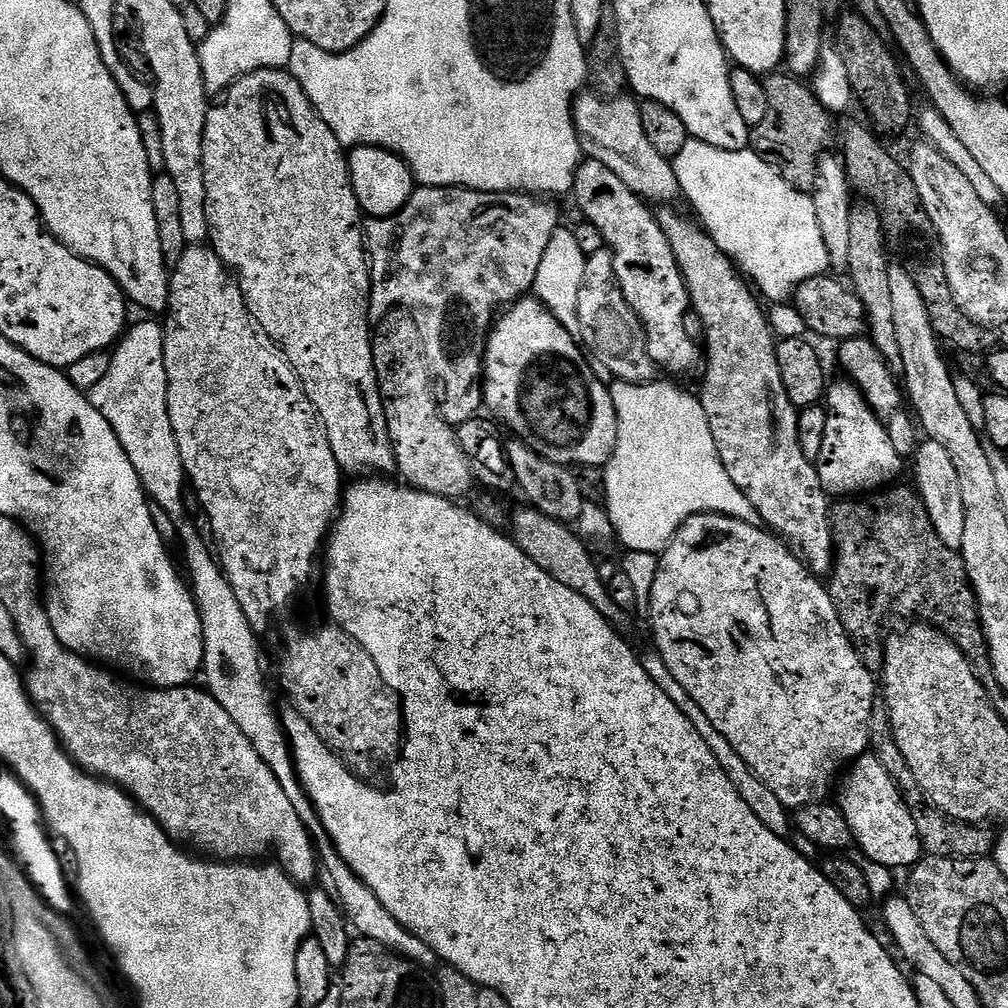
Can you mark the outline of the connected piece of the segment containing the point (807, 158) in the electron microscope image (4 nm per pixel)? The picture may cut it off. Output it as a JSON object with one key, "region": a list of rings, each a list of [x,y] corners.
{"region":[[[768,74],[763,77],[768,109],[766,118],[762,118],[762,122],[749,133],[749,147],[776,169],[788,185],[805,193],[814,186],[817,159],[834,120],[803,79],[791,74],[780,75]]]}

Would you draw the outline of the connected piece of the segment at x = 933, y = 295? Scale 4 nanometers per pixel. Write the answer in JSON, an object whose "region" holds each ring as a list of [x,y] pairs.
{"region":[[[848,124],[844,128],[842,159],[844,167],[847,168],[848,183],[857,193],[860,191],[864,195],[861,197],[876,205],[877,211],[880,212],[881,226],[884,228],[884,239],[888,241],[891,251],[896,251],[901,256],[897,257],[902,261],[904,269],[914,278],[918,294],[922,294],[922,298],[928,303],[928,313],[937,337],[945,345],[953,344],[960,352],[983,353],[985,350],[995,349],[997,333],[974,323],[973,320],[967,320],[950,294],[940,239],[922,206],[922,198],[918,194],[918,186],[914,186],[911,172],[903,163],[899,164],[879,144],[881,141],[861,124]]]}

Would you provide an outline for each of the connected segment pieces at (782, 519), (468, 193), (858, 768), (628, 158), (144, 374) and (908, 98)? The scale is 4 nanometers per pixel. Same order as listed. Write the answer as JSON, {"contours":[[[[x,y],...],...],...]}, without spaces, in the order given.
{"contours":[[[[672,210],[661,211],[658,216],[662,234],[670,244],[678,270],[686,282],[691,311],[694,316],[696,312],[701,326],[704,327],[704,344],[702,340],[704,381],[700,384],[698,395],[702,410],[706,410],[706,422],[710,422],[710,434],[714,434],[714,446],[718,446],[718,458],[722,458],[722,466],[726,466],[726,474],[730,474],[734,486],[738,486],[738,490],[742,490],[742,494],[750,498],[754,510],[758,510],[761,521],[779,539],[795,549],[800,559],[804,561],[805,568],[813,576],[827,577],[834,563],[830,497],[820,484],[815,463],[808,460],[800,449],[797,440],[800,414],[790,402],[785,387],[782,386],[781,375],[778,374],[777,368],[777,341],[772,340],[768,320],[760,309],[761,301],[703,227],[695,223],[692,225],[684,217],[668,211]]],[[[420,186],[413,191],[401,212],[372,218],[364,224],[366,255],[369,260],[376,256],[376,281],[372,283],[376,287],[376,308],[386,308],[391,312],[399,306],[411,314],[414,322],[418,322],[428,371],[435,387],[445,388],[442,400],[449,417],[471,417],[472,407],[484,404],[481,384],[488,333],[501,310],[527,297],[535,289],[542,254],[546,254],[550,238],[554,238],[562,224],[559,210],[540,200],[543,199],[515,190],[476,192],[472,188]]],[[[865,754],[852,761],[847,769],[848,777],[840,788],[838,807],[852,831],[855,847],[864,851],[868,860],[881,864],[884,868],[911,869],[920,863],[922,849],[918,826],[914,826],[912,811],[904,802],[902,790],[886,774],[882,762],[871,754]]],[[[595,94],[584,95],[577,95],[572,106],[572,121],[576,123],[581,153],[587,159],[602,162],[602,166],[606,166],[606,170],[614,170],[614,174],[618,174],[618,178],[622,178],[622,182],[626,182],[626,186],[630,186],[632,193],[645,202],[668,206],[671,205],[668,204],[671,200],[679,201],[682,193],[680,184],[676,181],[673,161],[667,156],[658,154],[658,150],[654,150],[654,146],[650,146],[650,142],[646,138],[646,130],[642,130],[640,104],[635,99],[628,100],[629,98],[601,98]]],[[[144,319],[148,320],[133,323],[120,337],[111,353],[110,370],[106,370],[102,382],[94,386],[90,399],[98,414],[110,422],[118,442],[122,442],[122,450],[126,450],[130,466],[138,470],[149,501],[170,519],[180,520],[184,516],[186,477],[168,409],[164,326],[159,319]]],[[[856,11],[847,12],[836,24],[834,47],[845,60],[846,71],[852,83],[853,97],[864,107],[869,120],[867,123],[881,137],[892,136],[914,120],[914,108],[912,112],[912,96],[908,93],[908,84],[900,73],[899,64],[888,49],[889,41],[883,35],[876,33],[870,23],[860,17]]]]}

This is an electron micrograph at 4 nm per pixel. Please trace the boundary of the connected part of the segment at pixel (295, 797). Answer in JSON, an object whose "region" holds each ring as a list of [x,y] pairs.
{"region":[[[188,520],[182,521],[177,526],[176,532],[180,535],[181,546],[184,547],[184,564],[188,567],[186,576],[190,581],[190,591],[196,600],[198,614],[202,618],[202,634],[204,635],[203,687],[216,699],[218,706],[222,706],[222,710],[226,710],[226,714],[230,714],[230,718],[234,718],[238,730],[242,730],[242,734],[246,734],[246,738],[250,738],[250,746],[254,746],[254,750],[258,750],[258,758],[262,758],[262,762],[266,762],[266,766],[270,766],[270,770],[274,772],[274,778],[278,778],[278,783],[282,786],[283,792],[290,798],[294,810],[298,810],[298,818],[302,818],[306,830],[312,835],[312,843],[316,846],[319,867],[322,869],[323,875],[324,872],[328,875],[328,880],[332,883],[330,885],[331,891],[340,907],[343,908],[349,925],[363,939],[382,942],[382,946],[386,946],[391,952],[400,953],[407,960],[412,960],[425,970],[431,969],[431,964],[435,965],[437,959],[430,950],[430,946],[426,946],[426,942],[422,942],[422,938],[410,934],[410,930],[406,930],[402,926],[402,922],[398,922],[398,918],[394,918],[394,914],[390,914],[390,910],[386,910],[386,906],[382,906],[382,902],[378,902],[378,894],[374,894],[374,890],[370,890],[370,886],[366,886],[366,882],[362,882],[362,878],[358,878],[358,874],[354,874],[354,870],[350,870],[350,866],[346,866],[346,862],[333,846],[332,839],[326,834],[318,814],[312,809],[310,798],[304,792],[304,787],[300,785],[296,766],[292,763],[292,749],[288,747],[288,736],[284,733],[284,721],[281,713],[278,708],[276,712],[276,704],[272,701],[272,692],[264,685],[264,660],[260,657],[261,637],[254,631],[251,622],[246,618],[227,576],[224,575],[224,569],[220,567],[217,557],[210,551],[209,541],[206,536],[206,541],[204,541],[203,534]]]}

